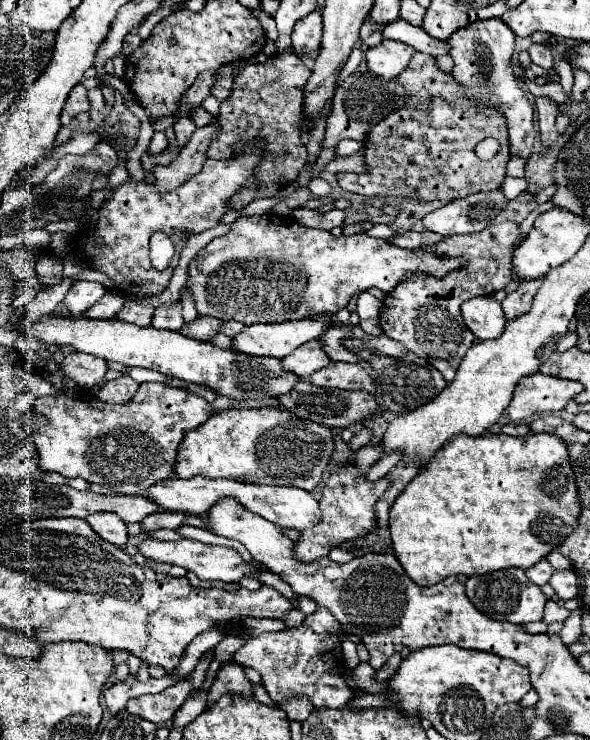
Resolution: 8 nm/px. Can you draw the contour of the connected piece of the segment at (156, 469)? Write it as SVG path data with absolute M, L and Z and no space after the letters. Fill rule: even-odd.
M142 383L132 403L128 405L110 405L92 395L92 391L74 387L36 399L32 415L24 415L24 425L32 433L32 443L40 455L40 469L60 473L62 477L82 477L88 483L98 483L114 493L144 495L150 486L172 477L176 451L184 433L208 421L208 417L212 415L212 407L202 397L192 395L184 389L174 389L164 383ZM32 415L42 415L46 419L46 425L28 427L34 425L32 421L28 421L28 417Z

